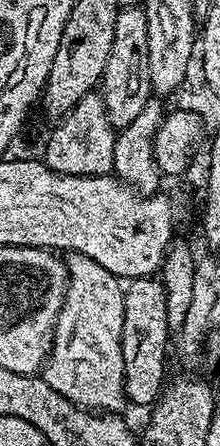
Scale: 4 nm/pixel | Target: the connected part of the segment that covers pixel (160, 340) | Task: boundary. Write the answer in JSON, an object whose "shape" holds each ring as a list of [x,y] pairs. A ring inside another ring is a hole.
{"shape":[[[161,278],[131,279],[125,284],[124,331],[122,353],[124,355],[124,393],[131,404],[149,408],[157,403],[164,390],[166,376],[166,341],[171,340],[168,325],[168,301]]]}

